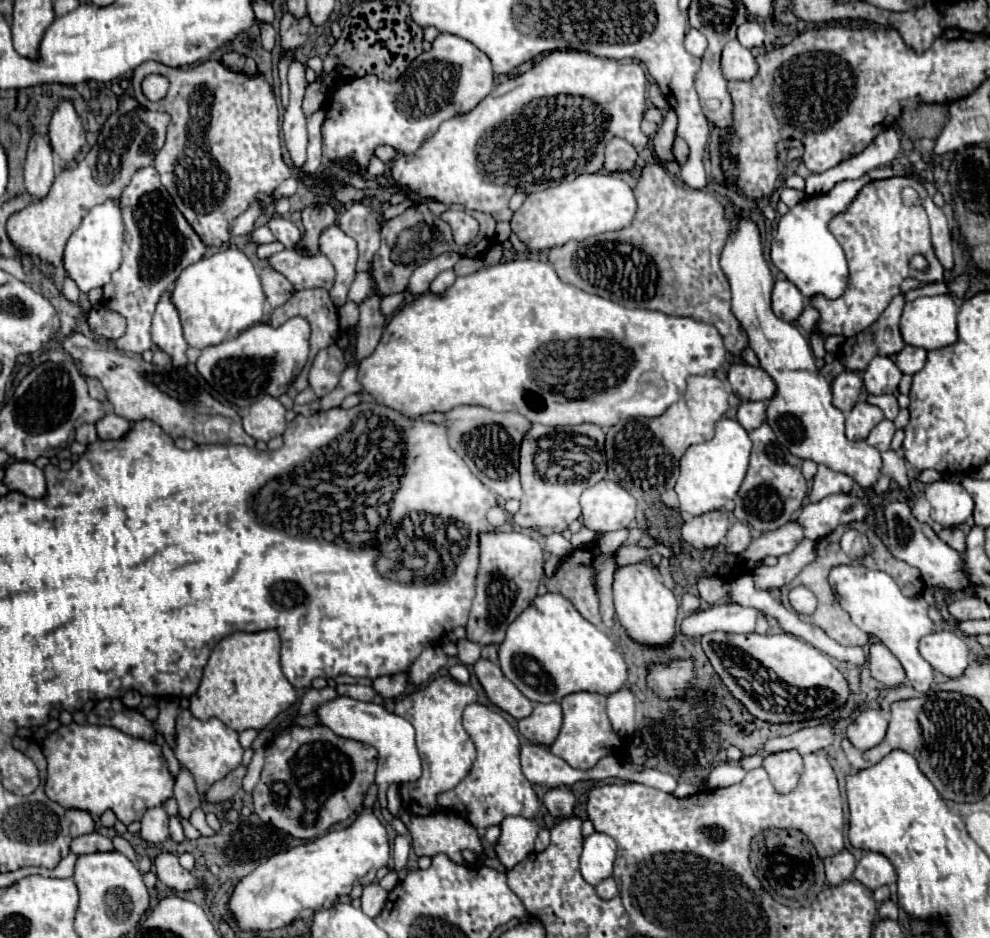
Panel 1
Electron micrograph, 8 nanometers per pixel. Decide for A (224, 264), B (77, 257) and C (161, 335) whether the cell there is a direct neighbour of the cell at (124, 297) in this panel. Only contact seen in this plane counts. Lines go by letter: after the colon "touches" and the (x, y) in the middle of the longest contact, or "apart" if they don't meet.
A: touches (186, 267)
B: touches (121, 244)
C: touches (153, 316)

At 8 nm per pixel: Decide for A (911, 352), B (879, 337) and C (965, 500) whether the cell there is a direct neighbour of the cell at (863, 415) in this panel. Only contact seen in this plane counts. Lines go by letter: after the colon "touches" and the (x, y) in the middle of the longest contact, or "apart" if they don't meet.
A: apart
B: apart
C: apart

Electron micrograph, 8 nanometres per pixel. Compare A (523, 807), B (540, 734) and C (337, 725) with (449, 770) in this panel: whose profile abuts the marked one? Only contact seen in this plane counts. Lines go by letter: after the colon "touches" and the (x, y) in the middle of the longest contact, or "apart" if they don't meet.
A: touches (473, 760)
B: apart
C: touches (415, 745)

